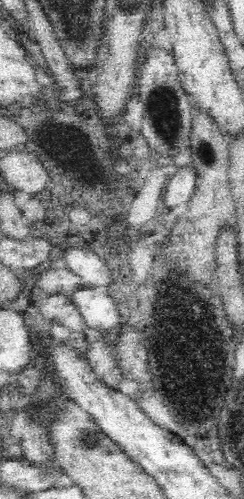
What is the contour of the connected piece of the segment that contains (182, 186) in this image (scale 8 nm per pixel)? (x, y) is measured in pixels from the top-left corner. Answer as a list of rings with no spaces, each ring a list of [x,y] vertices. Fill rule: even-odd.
[[[194,164],[176,167],[166,189],[164,206],[168,206],[168,210],[176,208],[183,202],[188,203],[196,191],[196,167]]]

